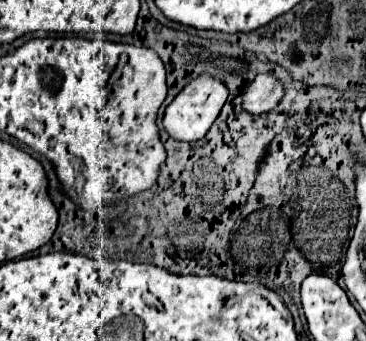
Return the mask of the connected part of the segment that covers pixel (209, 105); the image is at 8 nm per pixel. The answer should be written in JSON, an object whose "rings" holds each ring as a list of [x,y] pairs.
{"rings":[[[199,76],[199,78],[193,78],[185,88],[183,92],[179,92],[175,96],[175,100],[167,106],[165,110],[165,116],[163,116],[163,126],[167,130],[167,134],[179,142],[197,142],[201,140],[209,128],[213,126],[215,118],[219,116],[225,100],[229,96],[229,90],[225,88],[225,84],[217,78],[211,78],[211,76]]]}

